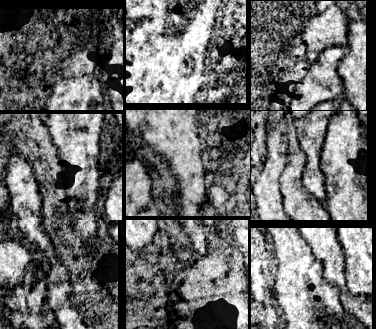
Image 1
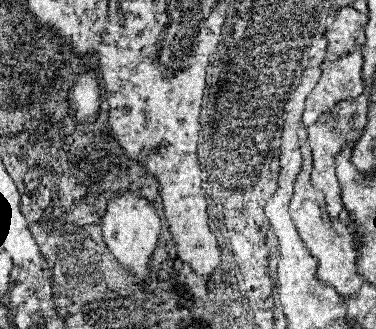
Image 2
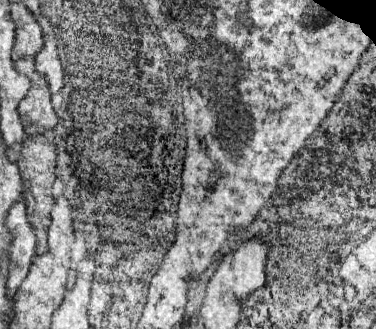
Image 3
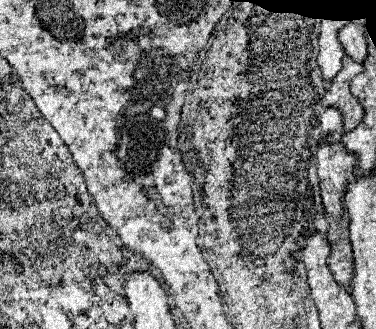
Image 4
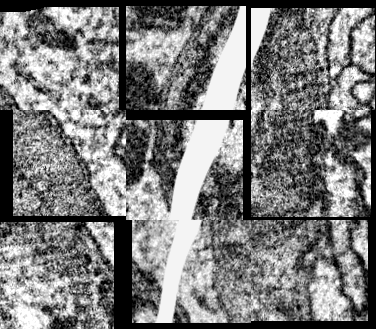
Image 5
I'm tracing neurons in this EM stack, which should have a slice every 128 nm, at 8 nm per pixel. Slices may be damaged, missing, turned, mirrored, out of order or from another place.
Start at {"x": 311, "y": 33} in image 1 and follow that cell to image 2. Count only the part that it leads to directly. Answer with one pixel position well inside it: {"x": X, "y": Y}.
{"x": 347, "y": 36}

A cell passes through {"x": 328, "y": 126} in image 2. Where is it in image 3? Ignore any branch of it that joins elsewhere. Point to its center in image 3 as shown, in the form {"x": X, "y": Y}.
{"x": 34, "y": 160}

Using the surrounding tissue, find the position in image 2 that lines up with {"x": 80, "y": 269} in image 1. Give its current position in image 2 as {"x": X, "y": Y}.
{"x": 88, "y": 269}

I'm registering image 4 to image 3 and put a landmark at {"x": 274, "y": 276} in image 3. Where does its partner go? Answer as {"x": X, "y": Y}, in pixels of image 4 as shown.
{"x": 101, "y": 276}

